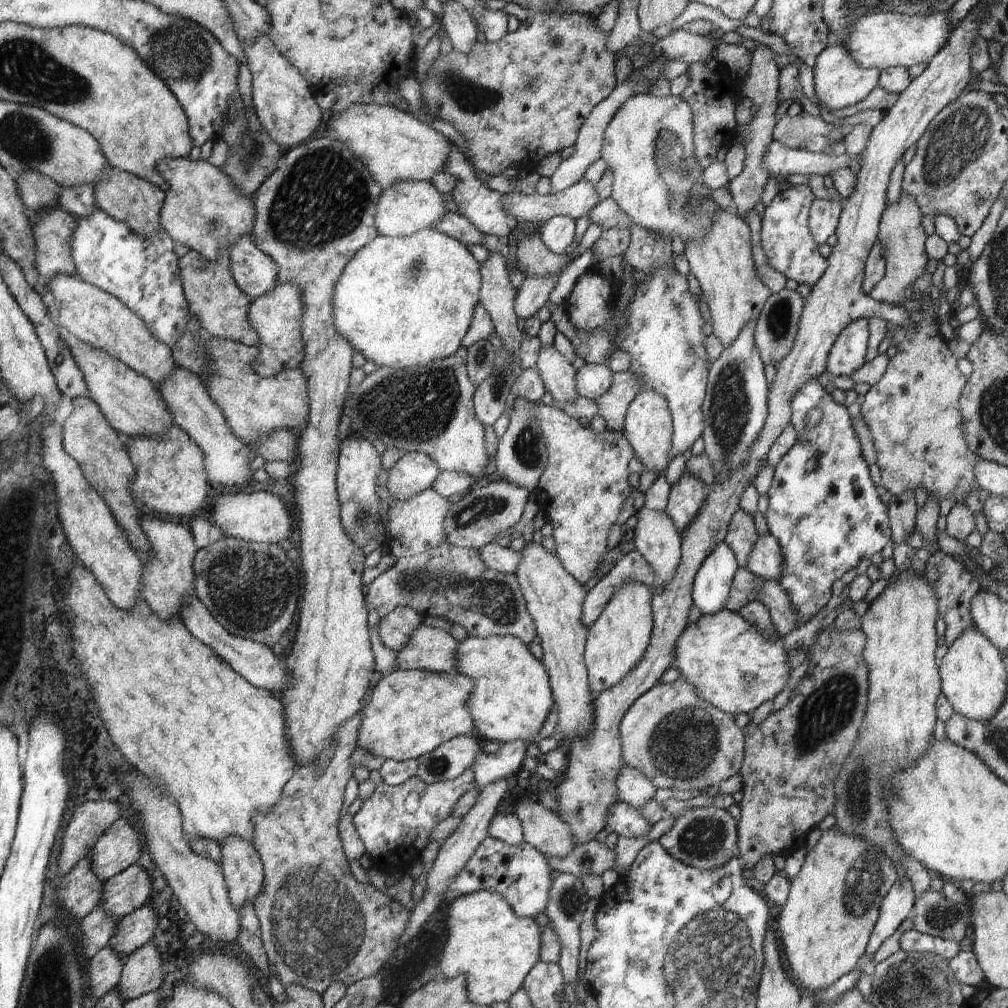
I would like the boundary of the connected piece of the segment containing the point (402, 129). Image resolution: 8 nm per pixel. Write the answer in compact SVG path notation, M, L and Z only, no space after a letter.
M354 104L348 110L330 116L328 132L329 137L340 140L366 164L372 178L384 190L394 182L429 181L446 168L448 154L455 147L441 132L392 105Z

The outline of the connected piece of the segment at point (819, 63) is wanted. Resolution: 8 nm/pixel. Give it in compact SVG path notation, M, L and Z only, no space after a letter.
M843 45L827 47L820 52L813 70L818 105L830 110L840 110L862 102L879 85L881 74L878 68L862 68L862 64L858 64Z

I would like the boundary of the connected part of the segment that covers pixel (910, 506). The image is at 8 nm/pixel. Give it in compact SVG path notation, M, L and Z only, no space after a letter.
M902 492L899 496L893 496L890 504L887 504L888 518L890 518L890 527L892 528L891 540L900 544L910 536L910 532L916 530L916 514L918 508L915 502L915 492Z

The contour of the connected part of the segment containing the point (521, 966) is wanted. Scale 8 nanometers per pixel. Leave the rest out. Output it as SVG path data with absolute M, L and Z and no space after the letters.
M494 890L478 891L476 893L455 896L451 899L448 914L446 914L446 944L440 954L440 972L443 978L466 976L466 992L470 1002L490 1006L496 1002L508 1002L522 988L525 976L540 962L540 946L542 932L533 917L520 917L514 914L512 906L504 900L504 896Z

